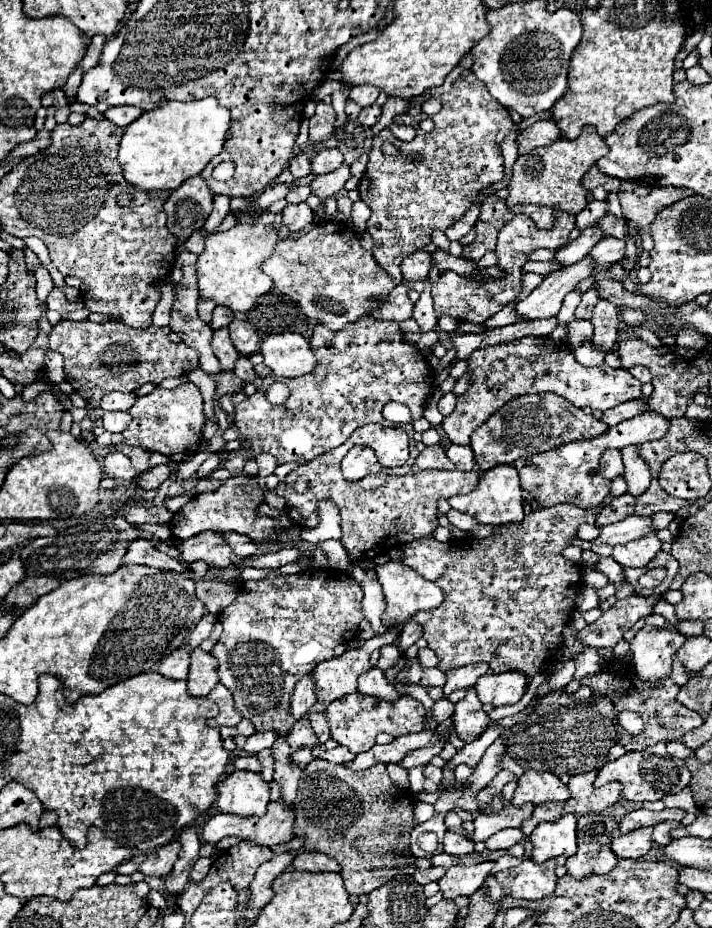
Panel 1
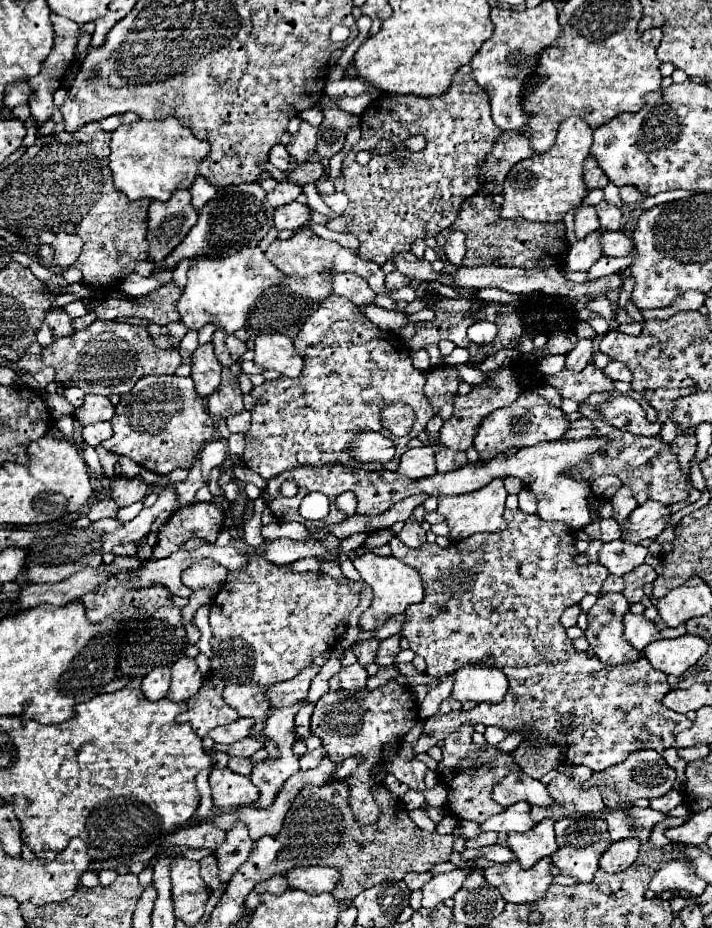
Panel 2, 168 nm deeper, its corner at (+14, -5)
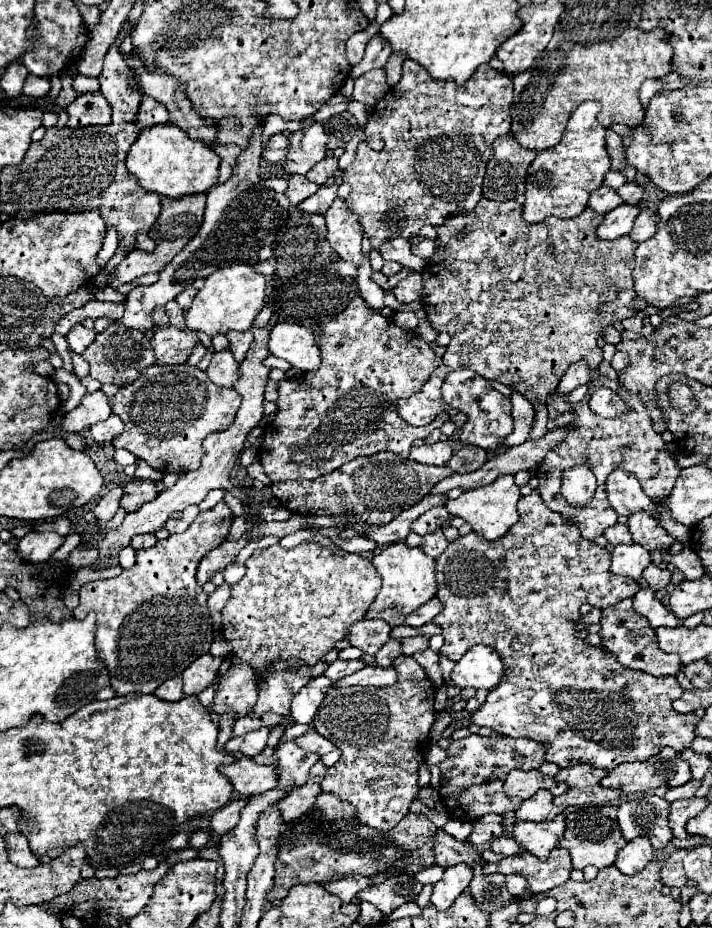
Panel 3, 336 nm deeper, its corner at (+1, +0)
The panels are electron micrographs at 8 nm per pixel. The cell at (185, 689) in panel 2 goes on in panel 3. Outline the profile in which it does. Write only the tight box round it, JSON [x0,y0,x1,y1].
[182,654,222,696]

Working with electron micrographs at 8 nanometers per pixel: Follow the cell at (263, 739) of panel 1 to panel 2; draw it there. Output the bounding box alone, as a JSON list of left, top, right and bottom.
[225,737,263,757]

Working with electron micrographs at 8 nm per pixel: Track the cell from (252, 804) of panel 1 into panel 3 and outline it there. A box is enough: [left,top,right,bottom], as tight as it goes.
[220,758,278,798]

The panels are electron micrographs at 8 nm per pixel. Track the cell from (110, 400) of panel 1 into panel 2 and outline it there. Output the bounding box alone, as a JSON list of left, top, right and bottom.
[75,395,115,425]

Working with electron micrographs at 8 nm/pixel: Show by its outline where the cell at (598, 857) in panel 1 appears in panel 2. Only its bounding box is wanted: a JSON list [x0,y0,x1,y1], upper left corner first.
[551,817,613,883]

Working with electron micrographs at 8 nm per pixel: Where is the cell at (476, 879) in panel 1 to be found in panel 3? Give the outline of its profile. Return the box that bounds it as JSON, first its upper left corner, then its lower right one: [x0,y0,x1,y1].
[432,864,472,910]

